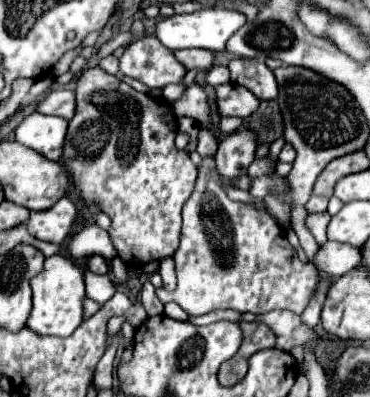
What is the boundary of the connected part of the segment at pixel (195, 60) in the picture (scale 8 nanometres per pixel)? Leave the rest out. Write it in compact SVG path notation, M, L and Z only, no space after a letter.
M204 48L202 50L178 50L174 52L174 56L186 64L188 70L208 70L212 68L214 64L214 52L206 52Z

